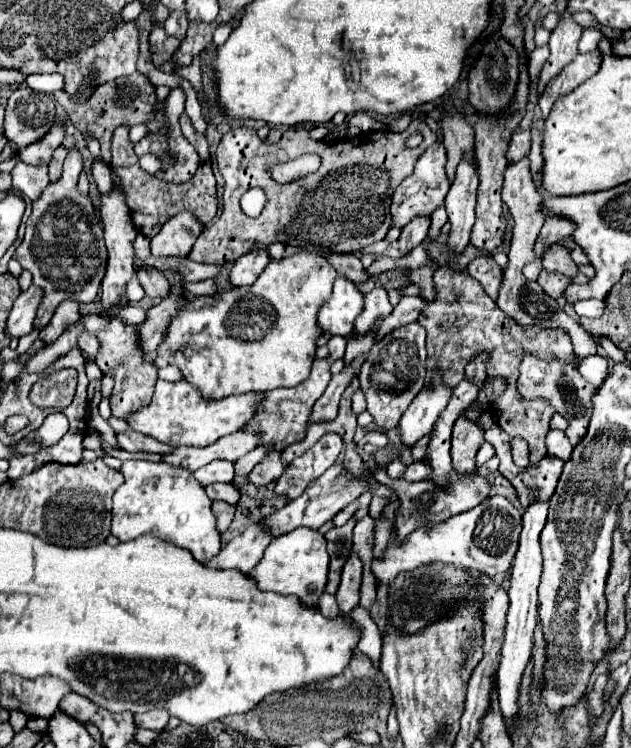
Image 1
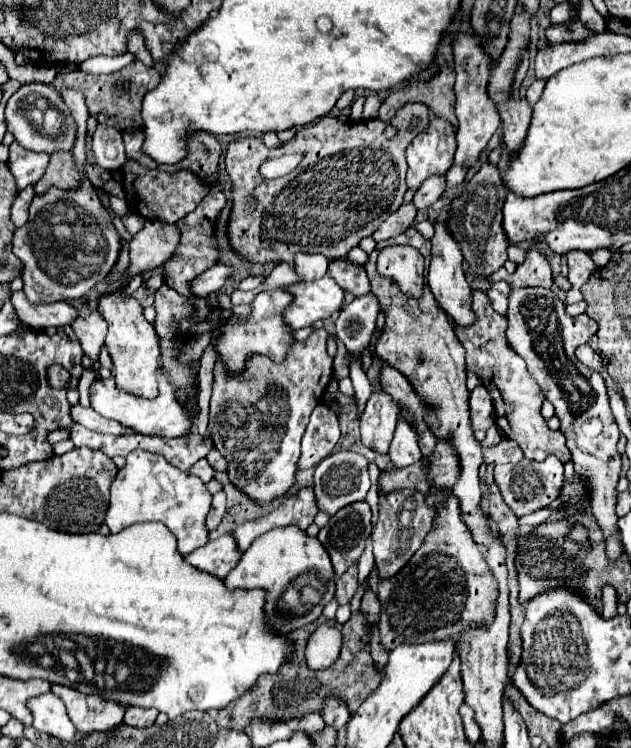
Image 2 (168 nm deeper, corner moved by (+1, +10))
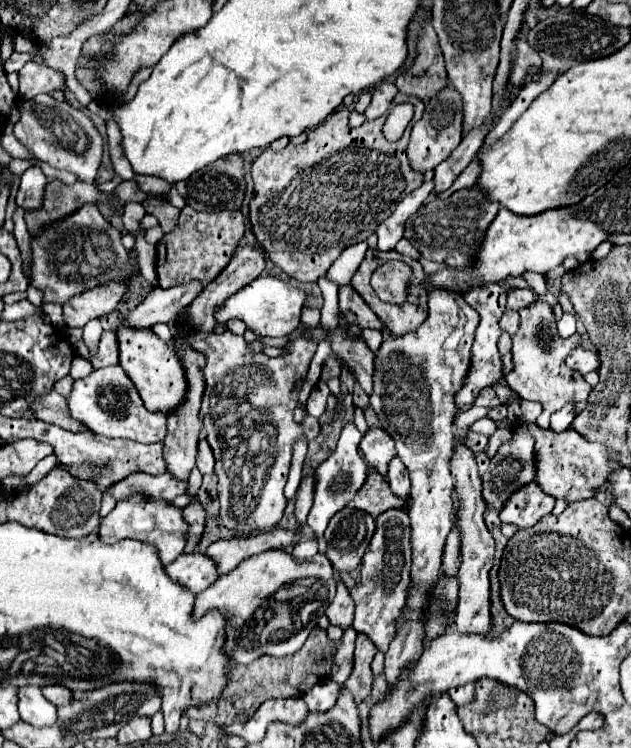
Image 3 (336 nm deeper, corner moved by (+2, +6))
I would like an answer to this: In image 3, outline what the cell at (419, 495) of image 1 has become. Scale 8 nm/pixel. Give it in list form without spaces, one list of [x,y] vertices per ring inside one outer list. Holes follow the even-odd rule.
[[[402,508],[386,510],[376,520],[376,534],[370,542],[368,552],[364,554],[362,578],[350,590],[350,596],[356,604],[354,630],[366,634],[380,652],[388,650],[390,640],[396,634],[396,620],[402,614],[406,604],[406,590],[410,584],[410,566],[412,566],[412,550],[410,550],[410,518]]]

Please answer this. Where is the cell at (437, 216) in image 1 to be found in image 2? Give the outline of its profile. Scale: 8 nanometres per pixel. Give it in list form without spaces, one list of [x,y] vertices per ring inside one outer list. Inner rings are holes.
[[[453,164],[446,173],[446,187],[453,188],[460,185],[468,172],[467,166],[457,166]]]

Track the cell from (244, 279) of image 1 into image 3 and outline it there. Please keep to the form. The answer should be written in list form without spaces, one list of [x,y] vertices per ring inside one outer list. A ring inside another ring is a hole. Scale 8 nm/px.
[[[200,282],[180,284],[174,288],[154,288],[148,292],[144,302],[140,302],[134,310],[130,310],[122,318],[122,326],[126,328],[152,328],[154,324],[170,324],[174,314],[178,314],[184,306],[188,306],[202,290]]]

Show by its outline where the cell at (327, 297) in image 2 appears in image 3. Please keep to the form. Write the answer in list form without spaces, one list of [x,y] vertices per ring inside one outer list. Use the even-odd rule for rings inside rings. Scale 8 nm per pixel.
[[[256,278],[236,294],[232,294],[218,310],[214,310],[214,318],[220,324],[230,320],[242,320],[246,328],[256,338],[274,338],[274,336],[288,336],[300,324],[300,310],[306,304],[306,292],[286,284],[278,278]]]

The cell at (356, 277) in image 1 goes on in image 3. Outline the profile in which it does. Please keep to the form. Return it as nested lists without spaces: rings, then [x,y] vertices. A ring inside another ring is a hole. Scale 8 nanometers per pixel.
[[[340,286],[340,312],[350,324],[358,324],[362,328],[384,330],[380,318],[370,310],[370,306],[354,292],[352,286]]]

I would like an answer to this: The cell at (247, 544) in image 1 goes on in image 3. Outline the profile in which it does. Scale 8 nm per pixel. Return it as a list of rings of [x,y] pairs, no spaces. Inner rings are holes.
[[[180,554],[172,564],[166,566],[166,574],[192,594],[206,590],[218,578],[216,566],[206,554]]]

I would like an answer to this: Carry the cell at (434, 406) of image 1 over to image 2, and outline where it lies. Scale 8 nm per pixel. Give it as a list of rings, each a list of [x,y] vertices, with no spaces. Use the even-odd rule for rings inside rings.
[[[407,420],[397,422],[393,442],[389,446],[389,456],[395,464],[395,468],[405,468],[405,466],[421,460],[421,450],[417,444],[417,432]]]

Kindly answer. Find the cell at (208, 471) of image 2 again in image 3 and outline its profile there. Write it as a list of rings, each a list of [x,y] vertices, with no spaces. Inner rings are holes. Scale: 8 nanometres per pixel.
[[[132,474],[124,478],[122,482],[114,484],[110,494],[114,496],[116,502],[122,498],[130,496],[130,490],[142,490],[142,494],[150,494],[150,498],[162,498],[162,500],[172,500],[178,494],[186,492],[186,482],[178,482],[170,474],[162,476],[150,476],[150,474]]]

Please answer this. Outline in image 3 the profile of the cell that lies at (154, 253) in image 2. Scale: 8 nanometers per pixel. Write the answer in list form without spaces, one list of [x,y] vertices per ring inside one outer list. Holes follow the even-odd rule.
[[[112,282],[106,286],[98,286],[92,290],[86,290],[68,302],[62,304],[64,310],[64,324],[68,328],[84,328],[84,324],[92,318],[102,318],[108,316],[110,312],[116,310],[120,298],[128,286],[120,282]]]

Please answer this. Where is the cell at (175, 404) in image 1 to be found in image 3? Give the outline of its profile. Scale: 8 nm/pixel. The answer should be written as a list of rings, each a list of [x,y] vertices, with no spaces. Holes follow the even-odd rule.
[[[120,364],[92,370],[86,378],[74,380],[72,392],[66,398],[70,416],[84,424],[92,434],[106,438],[128,438],[142,444],[162,442],[166,436],[166,416],[148,412],[132,380],[124,374]]]

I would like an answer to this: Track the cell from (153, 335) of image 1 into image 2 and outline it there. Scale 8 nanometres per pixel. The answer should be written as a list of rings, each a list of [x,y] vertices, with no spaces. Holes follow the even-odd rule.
[[[213,191],[213,194],[207,195],[201,204],[191,212],[187,214],[185,218],[181,218],[177,222],[179,230],[181,230],[181,242],[173,254],[173,258],[165,264],[165,282],[175,289],[179,294],[183,294],[187,298],[189,290],[191,290],[191,282],[203,274],[207,268],[211,268],[219,254],[215,250],[215,240],[213,240],[213,220],[217,218],[219,210],[225,206],[225,195],[222,191]]]

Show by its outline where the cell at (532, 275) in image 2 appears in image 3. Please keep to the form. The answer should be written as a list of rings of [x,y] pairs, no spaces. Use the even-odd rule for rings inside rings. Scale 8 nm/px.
[[[516,288],[516,290],[512,290],[512,292],[510,292],[506,308],[508,308],[508,310],[514,310],[514,312],[518,312],[518,310],[522,310],[522,308],[530,306],[530,304],[532,304],[532,302],[536,302],[536,300],[538,300],[538,294],[536,294],[534,290]]]

